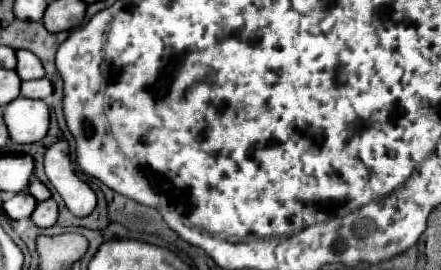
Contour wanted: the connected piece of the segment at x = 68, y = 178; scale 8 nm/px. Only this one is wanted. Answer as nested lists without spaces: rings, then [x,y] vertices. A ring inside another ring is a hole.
[[[58,141],[46,151],[44,169],[46,169],[50,183],[64,199],[66,207],[76,217],[86,217],[94,211],[96,193],[76,175],[72,159],[70,159],[68,141]]]

